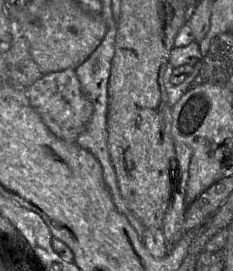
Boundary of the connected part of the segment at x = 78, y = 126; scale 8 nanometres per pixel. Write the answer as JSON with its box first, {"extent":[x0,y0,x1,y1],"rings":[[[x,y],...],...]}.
{"extent":[25,69,94,142],"rings":[[[75,69],[44,74],[25,91],[31,106],[56,137],[66,142],[77,141],[92,117],[94,106],[82,92]]]}

